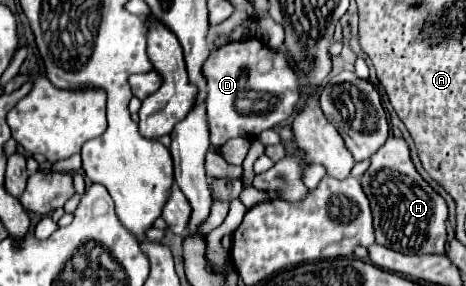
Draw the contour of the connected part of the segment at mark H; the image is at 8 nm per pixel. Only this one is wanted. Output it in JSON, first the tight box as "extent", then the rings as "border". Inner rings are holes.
{"extent":[361,137,447,253],"border":[[[389,137],[387,143],[383,145],[383,149],[379,149],[373,157],[371,157],[371,167],[367,169],[367,173],[361,179],[363,183],[363,191],[367,193],[369,201],[371,201],[371,209],[373,209],[373,225],[375,225],[375,239],[379,245],[383,247],[391,247],[393,251],[403,251],[403,253],[443,253],[445,251],[445,243],[447,243],[447,201],[417,173],[411,155],[409,155],[409,147],[403,139],[397,137]]]}

